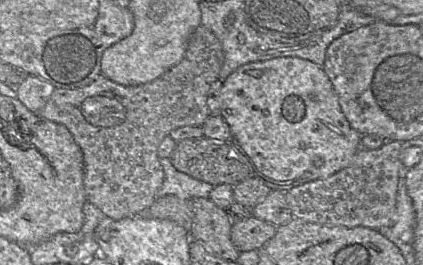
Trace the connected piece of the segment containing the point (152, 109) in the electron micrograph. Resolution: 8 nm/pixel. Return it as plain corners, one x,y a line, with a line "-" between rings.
200,25
190,36
182,60
151,82
124,86
100,74
84,87
54,89
39,116
64,125
82,150
84,189
88,202
114,220
137,216
153,204
164,181
158,147
171,131
184,126
204,124
210,116
208,93
211,85
219,79
223,63
224,51
219,39

